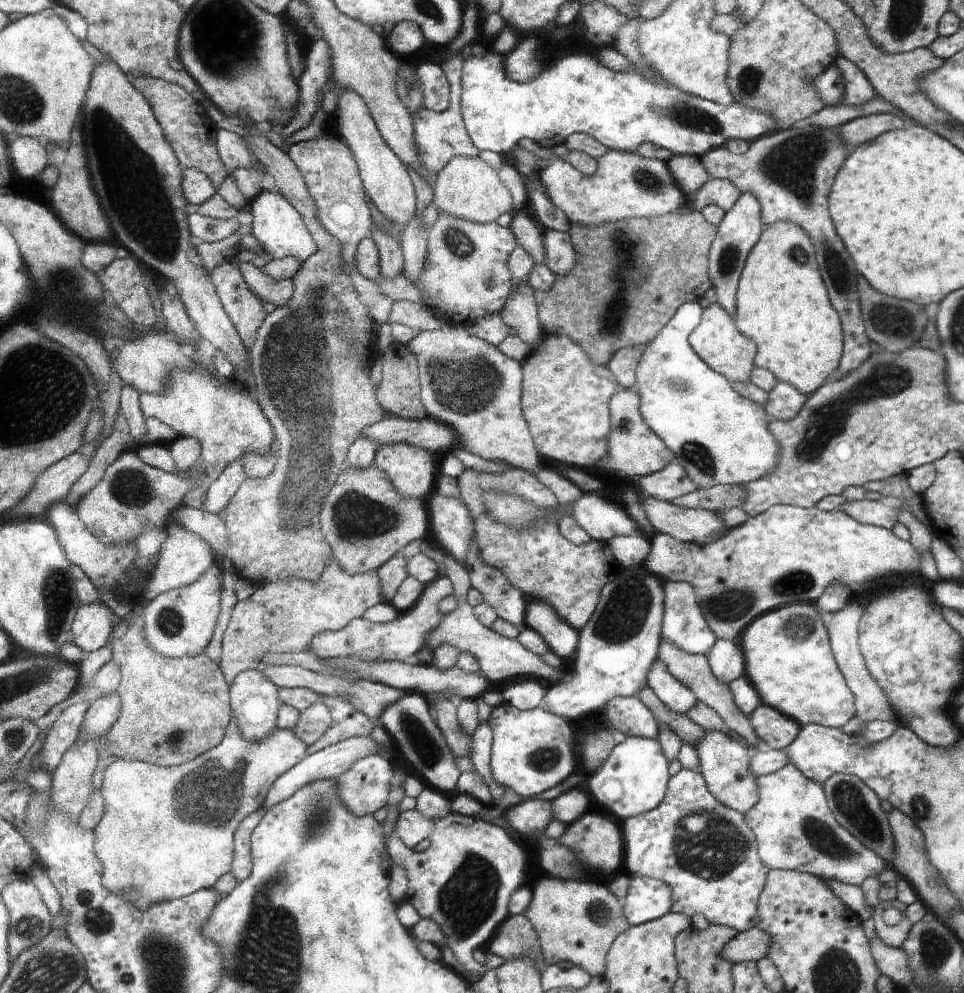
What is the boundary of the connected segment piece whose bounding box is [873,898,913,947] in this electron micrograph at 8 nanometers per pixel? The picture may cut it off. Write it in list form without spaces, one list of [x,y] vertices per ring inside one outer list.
[[[897,898],[889,901],[880,901],[874,909],[873,917],[876,934],[889,946],[889,947],[902,947],[902,943],[908,938],[910,932],[911,920],[904,916],[903,920],[897,925],[888,925],[882,919],[883,911],[888,907],[894,907],[898,910],[905,912],[907,906],[900,902]]]

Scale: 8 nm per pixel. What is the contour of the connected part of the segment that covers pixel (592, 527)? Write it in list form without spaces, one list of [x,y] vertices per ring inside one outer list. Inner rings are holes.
[[[583,493],[580,500],[569,505],[578,524],[592,539],[609,541],[612,537],[644,535],[637,522],[616,504],[598,494]]]

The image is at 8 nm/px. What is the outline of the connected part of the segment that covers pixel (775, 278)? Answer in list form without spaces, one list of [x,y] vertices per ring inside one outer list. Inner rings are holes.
[[[778,221],[765,227],[752,247],[737,287],[734,320],[738,330],[757,344],[755,364],[770,370],[778,381],[791,384],[807,397],[826,382],[842,356],[842,326],[836,310],[830,306],[826,286],[820,278],[820,265],[809,234],[791,222]]]

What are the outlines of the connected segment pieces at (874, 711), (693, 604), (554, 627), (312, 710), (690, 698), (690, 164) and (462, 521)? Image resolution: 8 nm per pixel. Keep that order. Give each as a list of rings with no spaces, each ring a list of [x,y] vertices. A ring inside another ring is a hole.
[[[856,602],[846,603],[840,610],[828,614],[827,624],[829,628],[829,635],[831,636],[832,646],[834,648],[834,656],[837,658],[839,668],[845,676],[845,680],[852,690],[856,700],[857,714],[849,720],[841,729],[849,735],[856,735],[863,727],[861,723],[866,724],[870,721],[885,720],[896,721],[898,720],[895,710],[888,702],[884,691],[878,686],[878,683],[873,679],[871,674],[868,674],[866,666],[864,666],[864,659],[861,655],[859,646],[859,624],[862,616],[862,608]]]
[[[664,581],[665,589],[665,614],[664,627],[661,632],[662,640],[669,641],[680,650],[693,655],[706,655],[708,651],[716,646],[717,633],[709,627],[701,611],[700,603],[697,600],[696,589],[686,581],[674,582]]]
[[[527,600],[525,626],[534,629],[562,660],[573,660],[578,632],[570,628],[546,601]]]
[[[314,703],[299,712],[299,719],[292,732],[306,745],[312,746],[326,735],[332,726],[332,712],[323,703]]]
[[[656,660],[648,672],[648,686],[671,711],[686,714],[690,708],[694,708],[697,696],[668,669],[662,661]]]
[[[672,155],[666,162],[674,180],[686,194],[692,196],[696,189],[704,186],[712,176],[699,157],[694,155]]]
[[[434,492],[428,498],[427,509],[428,521],[432,524],[432,530],[434,530],[437,540],[440,542],[440,548],[465,567],[464,561],[468,552],[469,540],[474,537],[474,523],[464,500],[462,498],[460,501],[451,497],[447,498]]]

